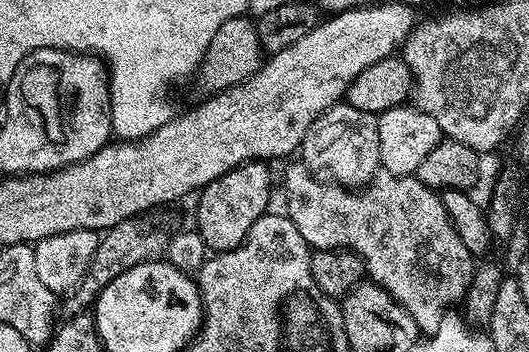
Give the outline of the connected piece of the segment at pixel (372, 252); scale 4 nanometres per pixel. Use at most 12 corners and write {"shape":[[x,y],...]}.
{"shape":[[296,162],[285,215],[347,249],[436,332],[476,257],[440,193],[380,171],[362,190]]}

